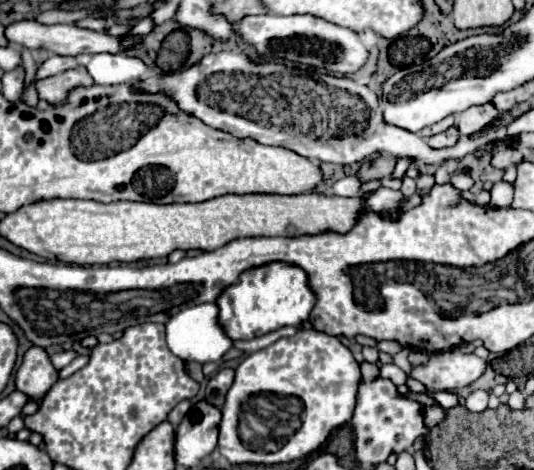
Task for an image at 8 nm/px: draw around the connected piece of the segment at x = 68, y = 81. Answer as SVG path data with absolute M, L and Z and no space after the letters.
M76 68L76 70L64 72L64 74L46 78L46 80L38 80L36 88L38 88L38 96L42 100L46 100L50 104L60 104L72 88L90 86L90 84L92 84L92 78L88 76L86 68Z

